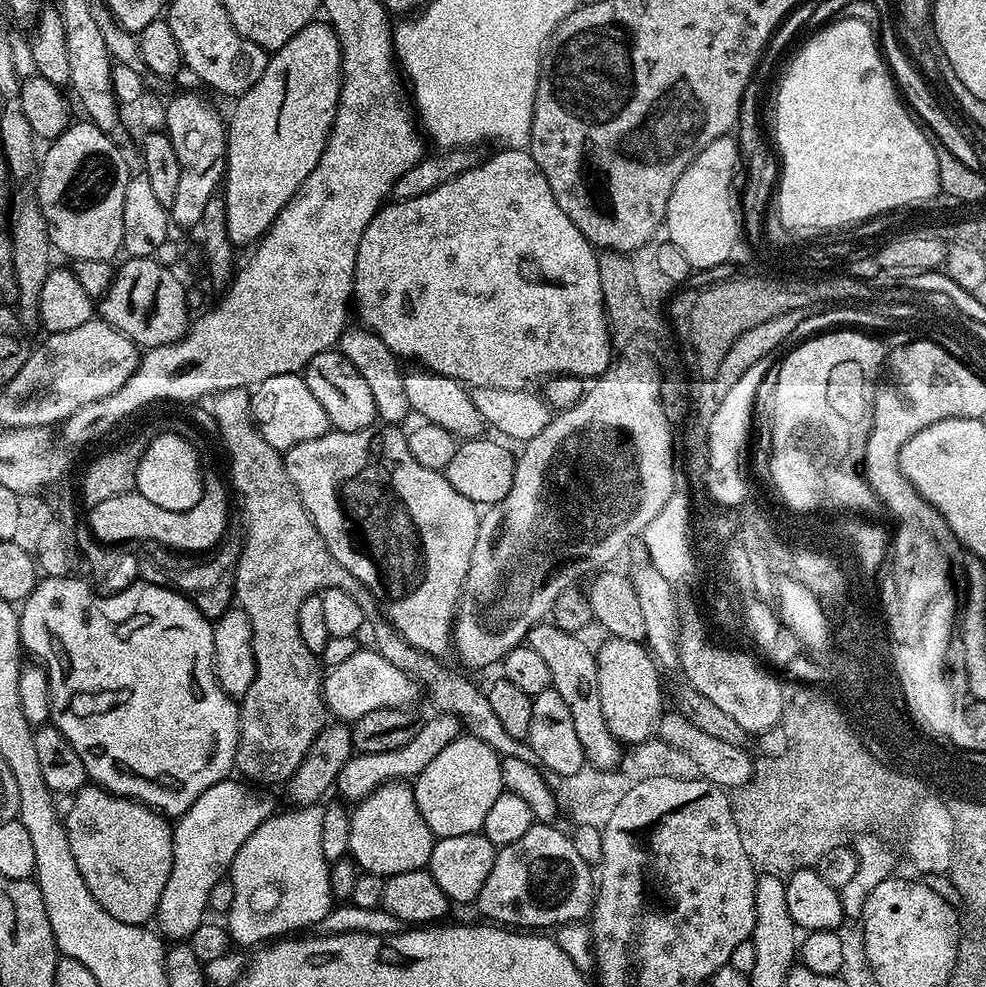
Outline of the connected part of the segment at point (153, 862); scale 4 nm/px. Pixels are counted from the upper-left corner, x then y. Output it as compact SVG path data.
M99 786L79 788L71 797L68 812L63 817L64 827L68 829L70 850L82 878L94 894L94 898L107 912L114 914L118 922L147 925L157 915L159 896L166 886L172 864L173 825L155 808L130 800L127 796L115 796Z

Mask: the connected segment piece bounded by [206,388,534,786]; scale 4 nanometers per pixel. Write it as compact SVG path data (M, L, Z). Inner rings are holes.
M235 388L218 392L215 396L207 397L208 412L212 415L212 420L216 423L216 428L220 431L220 436L224 439L224 448L228 451L228 464L232 467L232 484L236 487L236 492L240 495L240 504L244 507L244 524L248 529L243 529L244 549L238 558L236 567L236 599L235 603L250 618L250 630L252 631L252 641L254 642L254 662L256 663L256 677L254 682L250 682L250 690L239 701L240 709L240 741L236 747L235 771L245 781L256 786L270 786L268 784L287 785L288 779L302 766L310 746L318 738L318 734L326 727L326 705L324 693L322 691L322 664L317 653L302 642L302 634L298 631L298 609L302 607L302 602L306 598L325 592L327 588L341 588L346 590L346 594L353 596L362 606L362 614L365 621L372 624L372 636L376 639L374 650L386 658L386 662L398 666L406 675L411 676L417 685L426 695L432 699L432 704L437 713L449 712L460 720L463 731L469 736L478 738L486 742L499 752L501 757L522 758L522 762L527 762L528 756L532 756L534 750L524 740L514 738L514 734L509 734L503 729L502 722L494 715L494 710L488 701L487 691L479 688L472 680L467 680L463 676L465 673L447 672L440 665L441 661L428 652L418 650L398 634L395 626L388 621L384 615L380 603L330 554L322 534L314 526L294 482L290 482L290 474L286 474L286 466L281 449L270 446L266 438L257 430L256 424L252 421L252 398L245 389Z

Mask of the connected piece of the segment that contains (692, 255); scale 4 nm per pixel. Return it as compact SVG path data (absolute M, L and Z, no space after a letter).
M731 135L718 138L710 142L698 155L682 170L678 182L674 182L674 190L668 199L664 224L667 239L682 254L686 254L686 262L692 264L693 269L703 270L705 268L716 268L720 264L729 263L733 245L742 240L742 204L738 199L738 188L732 183L736 180L736 160L738 164L738 150L736 154L736 144L732 141Z

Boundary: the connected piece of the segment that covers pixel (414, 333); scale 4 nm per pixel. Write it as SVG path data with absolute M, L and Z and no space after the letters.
M504 148L497 152L500 152L497 156L492 156L481 164L480 161L473 163L471 168L458 174L453 180L442 182L442 186L438 186L430 194L385 203L376 213L376 217L368 223L360 236L356 255L354 300L360 303L360 316L365 320L361 321L376 333L378 339L386 342L386 346L390 346L397 358L405 361L417 360L420 363L417 365L423 366L427 371L459 380L469 389L494 386L502 390L518 390L527 389L535 380L544 382L553 376L601 376L613 359L614 341L610 335L608 318L604 314L602 282L598 278L596 261L597 249L582 234L582 230L578 230L578 226L574 226L574 222L566 218L566 210L558 206L550 190L550 182L546 182L531 152L524 148Z

